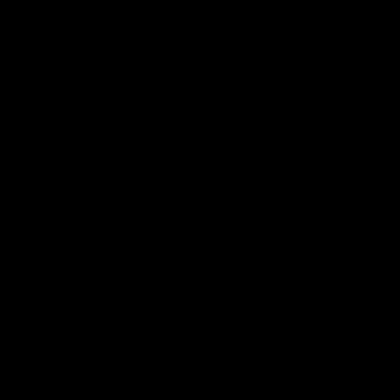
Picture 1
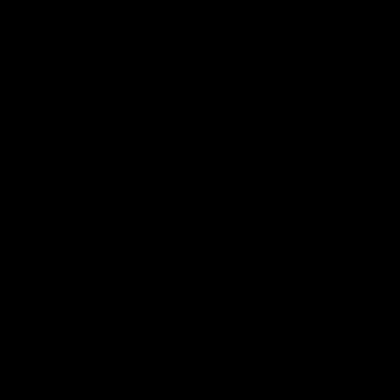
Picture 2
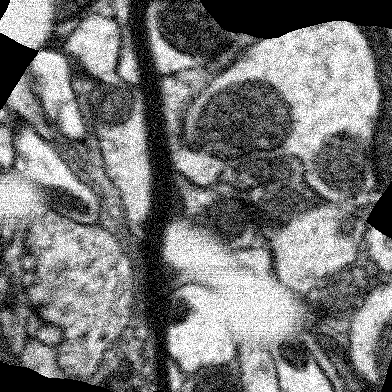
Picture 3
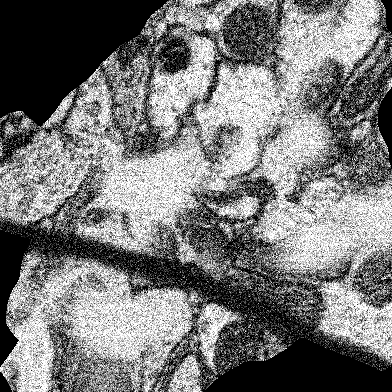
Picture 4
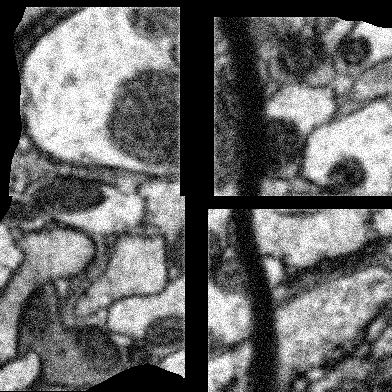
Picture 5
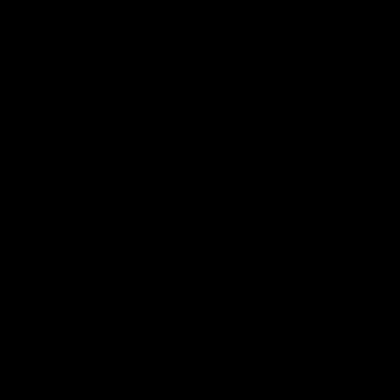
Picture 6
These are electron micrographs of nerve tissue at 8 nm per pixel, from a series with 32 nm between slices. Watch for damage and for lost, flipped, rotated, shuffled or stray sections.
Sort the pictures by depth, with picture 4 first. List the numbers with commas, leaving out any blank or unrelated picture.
4, 3, 5

